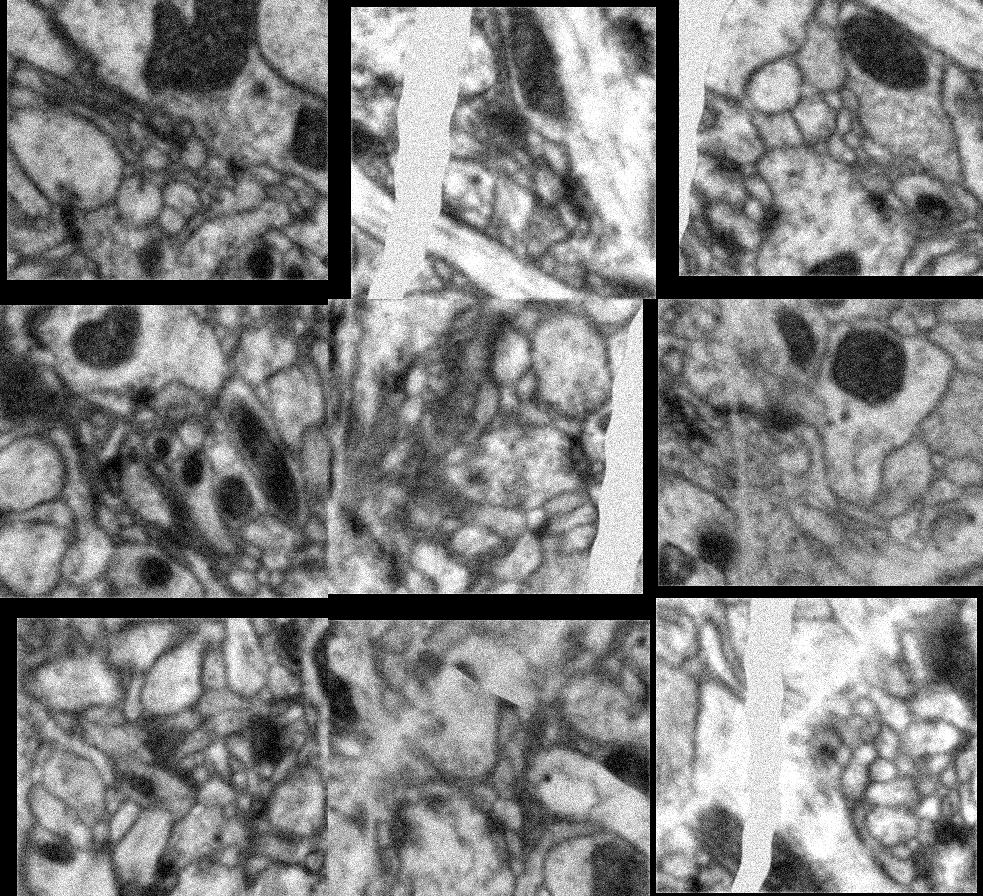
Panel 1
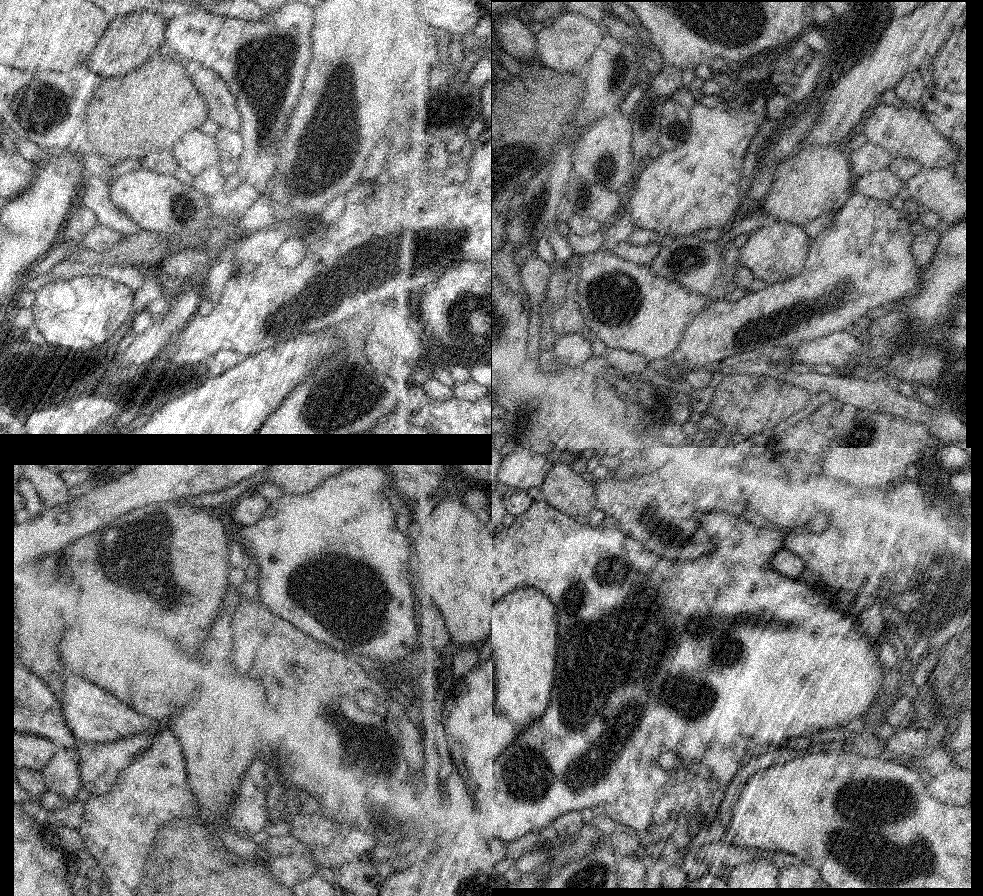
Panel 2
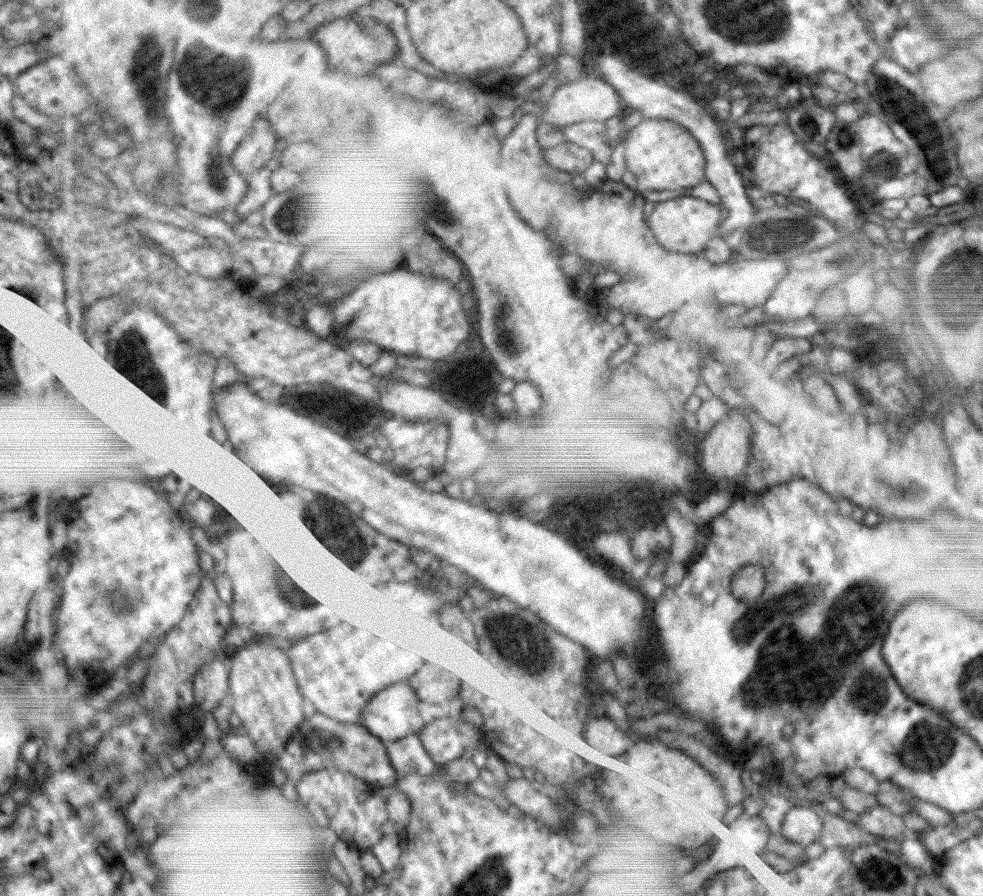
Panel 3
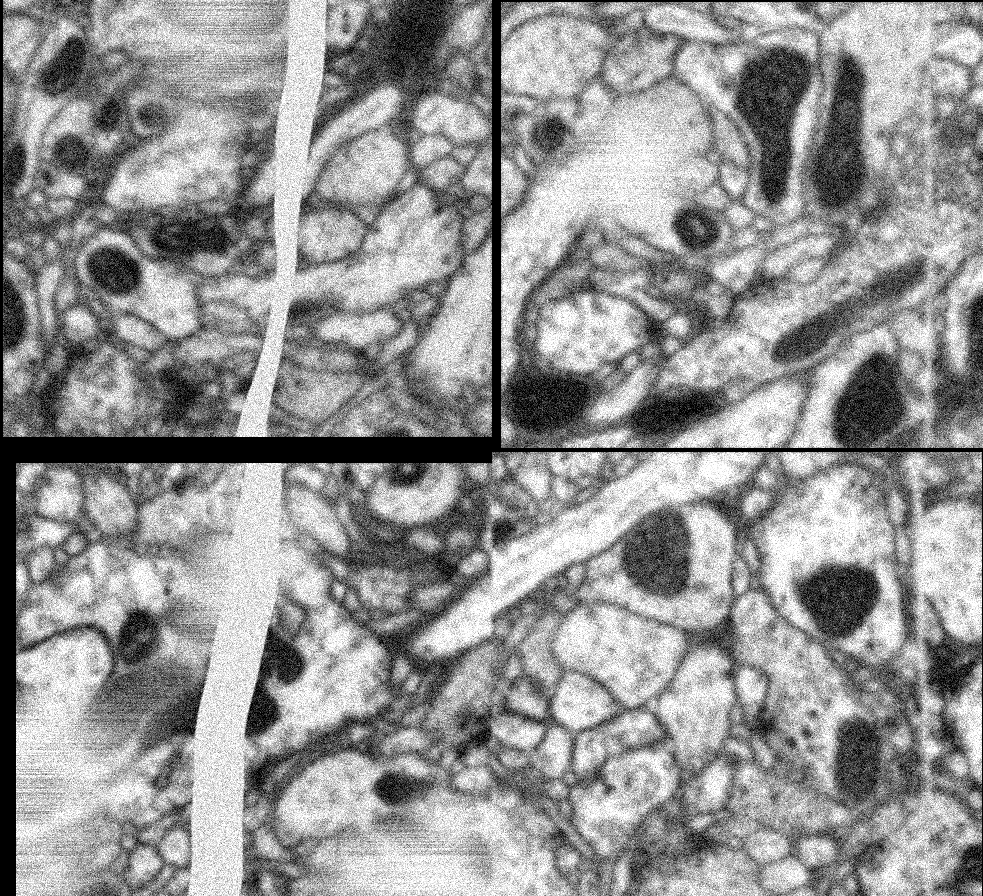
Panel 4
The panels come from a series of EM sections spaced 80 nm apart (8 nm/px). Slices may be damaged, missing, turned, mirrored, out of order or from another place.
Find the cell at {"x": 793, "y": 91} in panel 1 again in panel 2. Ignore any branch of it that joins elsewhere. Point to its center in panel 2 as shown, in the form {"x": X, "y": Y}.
{"x": 90, "y": 716}

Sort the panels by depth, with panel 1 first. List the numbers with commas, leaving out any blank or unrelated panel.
1, 3, 4, 2

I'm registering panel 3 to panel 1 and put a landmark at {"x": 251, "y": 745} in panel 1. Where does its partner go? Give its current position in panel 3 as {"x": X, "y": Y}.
{"x": 864, "y": 373}

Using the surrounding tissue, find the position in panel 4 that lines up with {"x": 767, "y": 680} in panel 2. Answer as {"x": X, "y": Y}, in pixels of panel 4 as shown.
{"x": 320, "y": 694}

